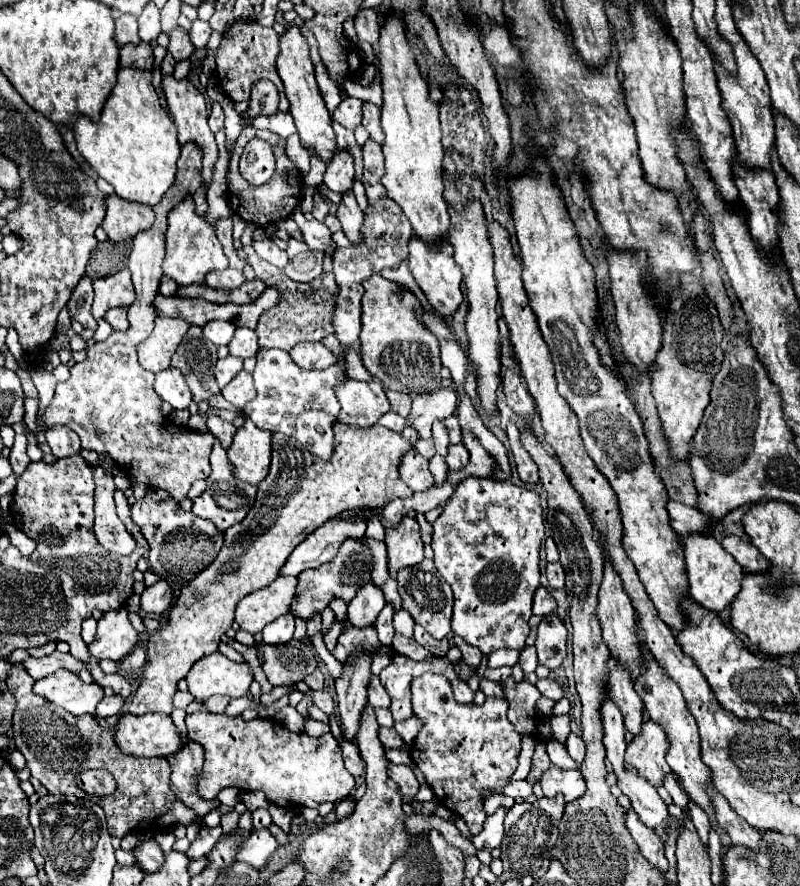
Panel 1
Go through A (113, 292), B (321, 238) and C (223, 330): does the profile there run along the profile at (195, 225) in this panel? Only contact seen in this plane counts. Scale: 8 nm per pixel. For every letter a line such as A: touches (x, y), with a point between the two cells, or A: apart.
A: apart
B: apart
C: apart

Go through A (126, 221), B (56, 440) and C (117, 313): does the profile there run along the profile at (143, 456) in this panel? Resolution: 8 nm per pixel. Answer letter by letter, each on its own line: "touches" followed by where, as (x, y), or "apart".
A: touches (146, 228)
B: touches (69, 428)
C: touches (127, 320)

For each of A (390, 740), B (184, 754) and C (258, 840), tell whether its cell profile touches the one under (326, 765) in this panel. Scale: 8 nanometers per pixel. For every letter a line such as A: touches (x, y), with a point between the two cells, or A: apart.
A: apart
B: touches (200, 772)
C: apart

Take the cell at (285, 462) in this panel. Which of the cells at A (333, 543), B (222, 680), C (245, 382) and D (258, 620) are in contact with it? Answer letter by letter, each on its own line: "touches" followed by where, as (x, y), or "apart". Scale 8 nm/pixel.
A: touches (301, 541)
B: touches (199, 660)
C: apart
D: touches (248, 594)

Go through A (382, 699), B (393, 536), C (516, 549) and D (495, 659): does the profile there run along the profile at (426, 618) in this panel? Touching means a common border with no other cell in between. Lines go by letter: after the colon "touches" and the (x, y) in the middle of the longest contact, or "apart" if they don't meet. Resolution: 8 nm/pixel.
A: apart
B: touches (408, 566)
C: touches (449, 586)
D: apart

